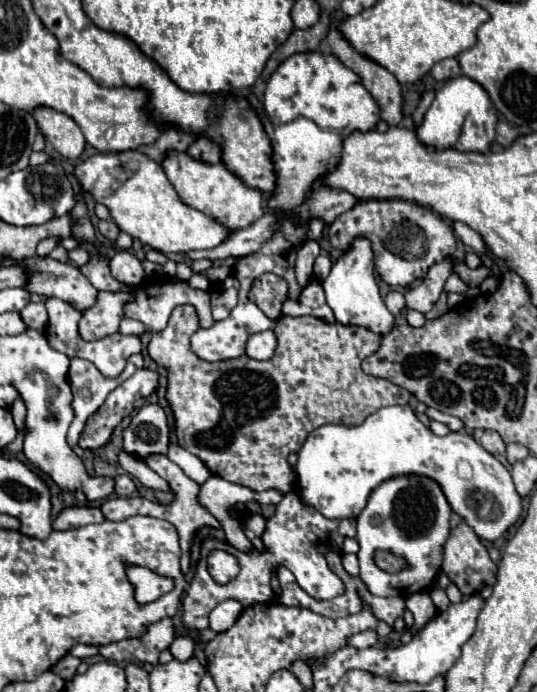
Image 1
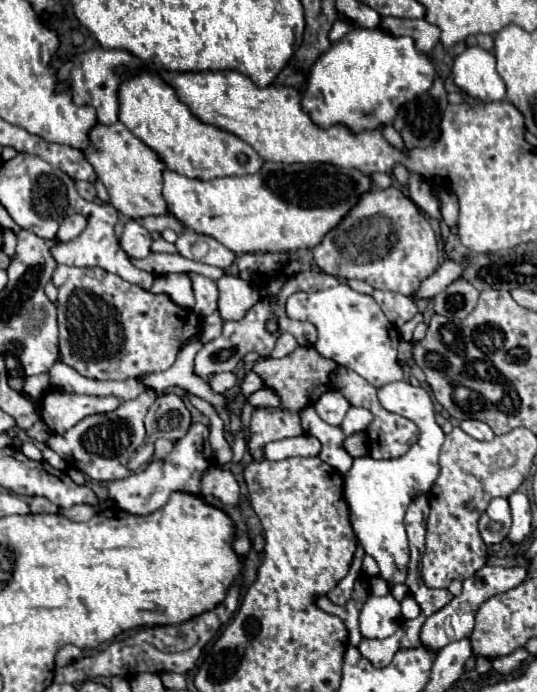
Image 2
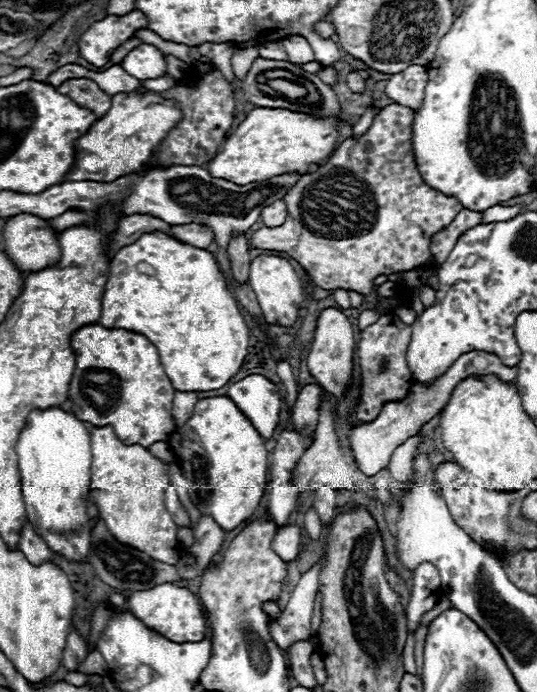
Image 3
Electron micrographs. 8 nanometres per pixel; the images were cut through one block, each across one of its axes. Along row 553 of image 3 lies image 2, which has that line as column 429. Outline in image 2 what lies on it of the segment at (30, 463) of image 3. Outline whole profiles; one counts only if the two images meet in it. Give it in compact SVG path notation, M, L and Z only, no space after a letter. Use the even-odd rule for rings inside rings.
M352 28L340 42L336 42L320 60L312 66L308 88L304 90L302 108L308 112L308 116L318 126L332 126L332 124L346 124L352 130L372 130L378 128L380 122L390 124L396 116L398 108L408 102L410 98L416 98L434 84L436 70L428 54L422 54L416 50L414 40L408 36L394 36L388 30L374 28Z

